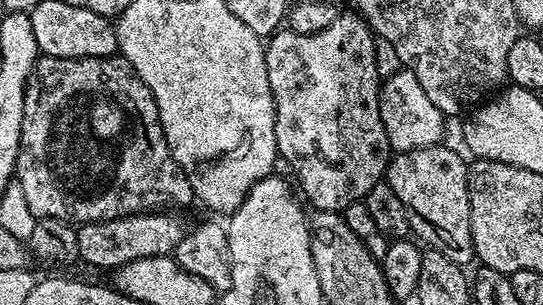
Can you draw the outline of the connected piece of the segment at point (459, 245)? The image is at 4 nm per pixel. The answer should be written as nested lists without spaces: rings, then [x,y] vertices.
[[[441,143],[439,145],[431,145],[430,147],[422,147],[421,149],[409,149],[407,151],[397,152],[395,156],[389,160],[386,180],[390,187],[394,187],[394,195],[398,195],[398,199],[402,199],[402,203],[408,209],[409,230],[411,230],[413,234],[417,233],[415,236],[419,238],[425,246],[440,249],[442,251],[442,255],[446,255],[446,259],[450,259],[455,265],[468,267],[468,264],[473,264],[474,261],[474,254],[472,251],[472,232],[470,231],[470,195],[468,194],[469,162],[467,160],[463,161],[463,159],[460,158],[454,150],[447,149],[446,146],[447,144]]]

